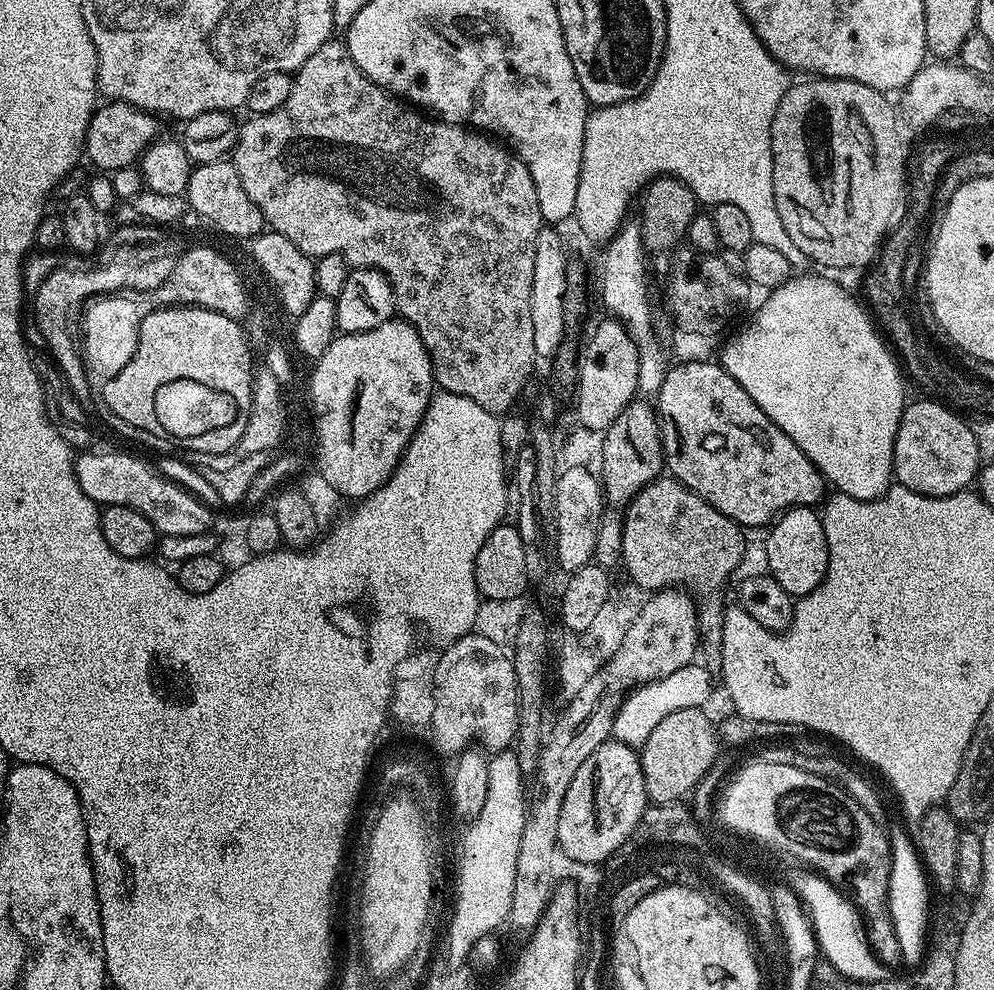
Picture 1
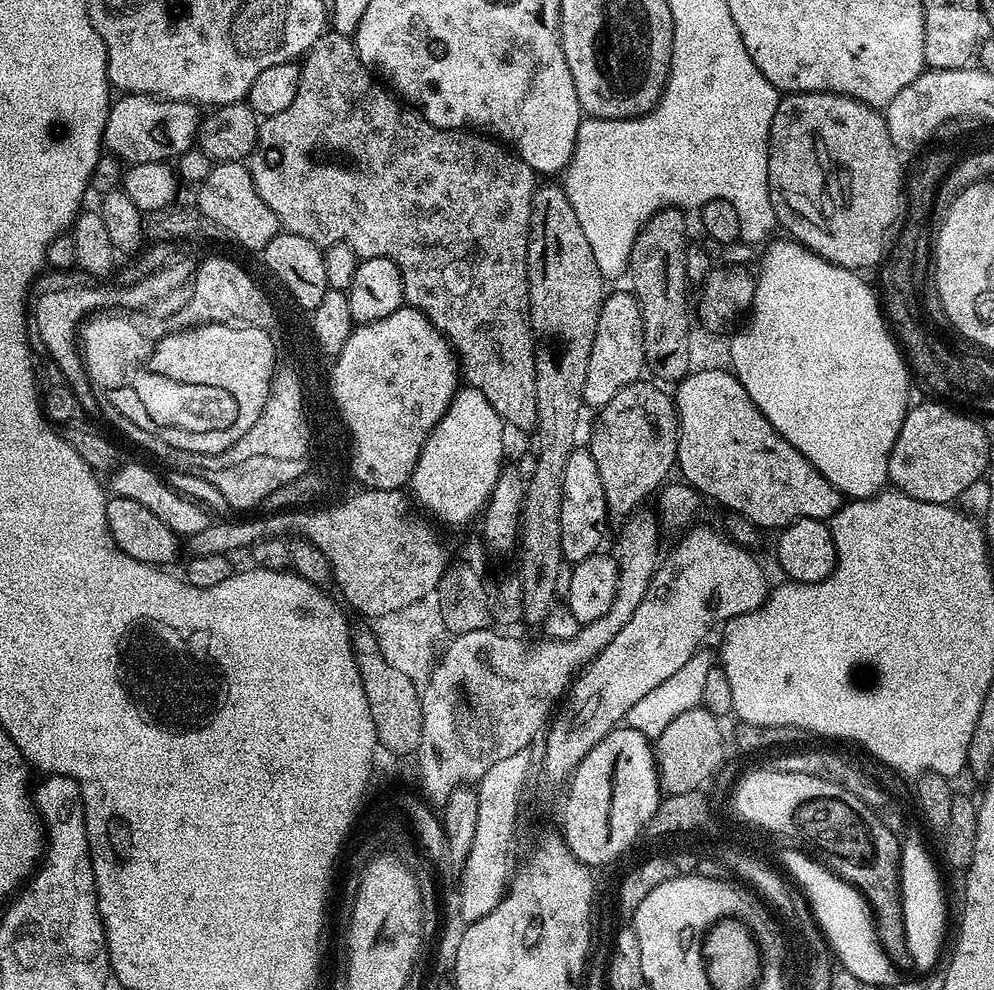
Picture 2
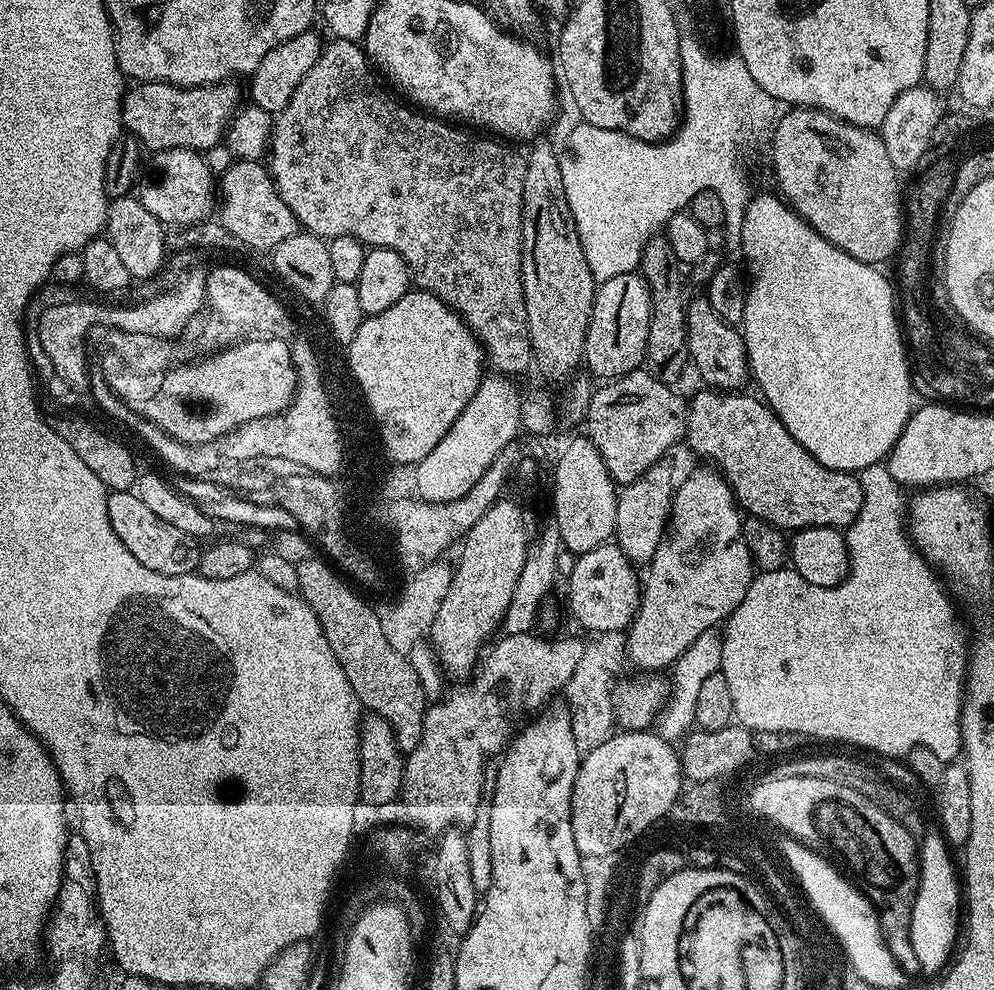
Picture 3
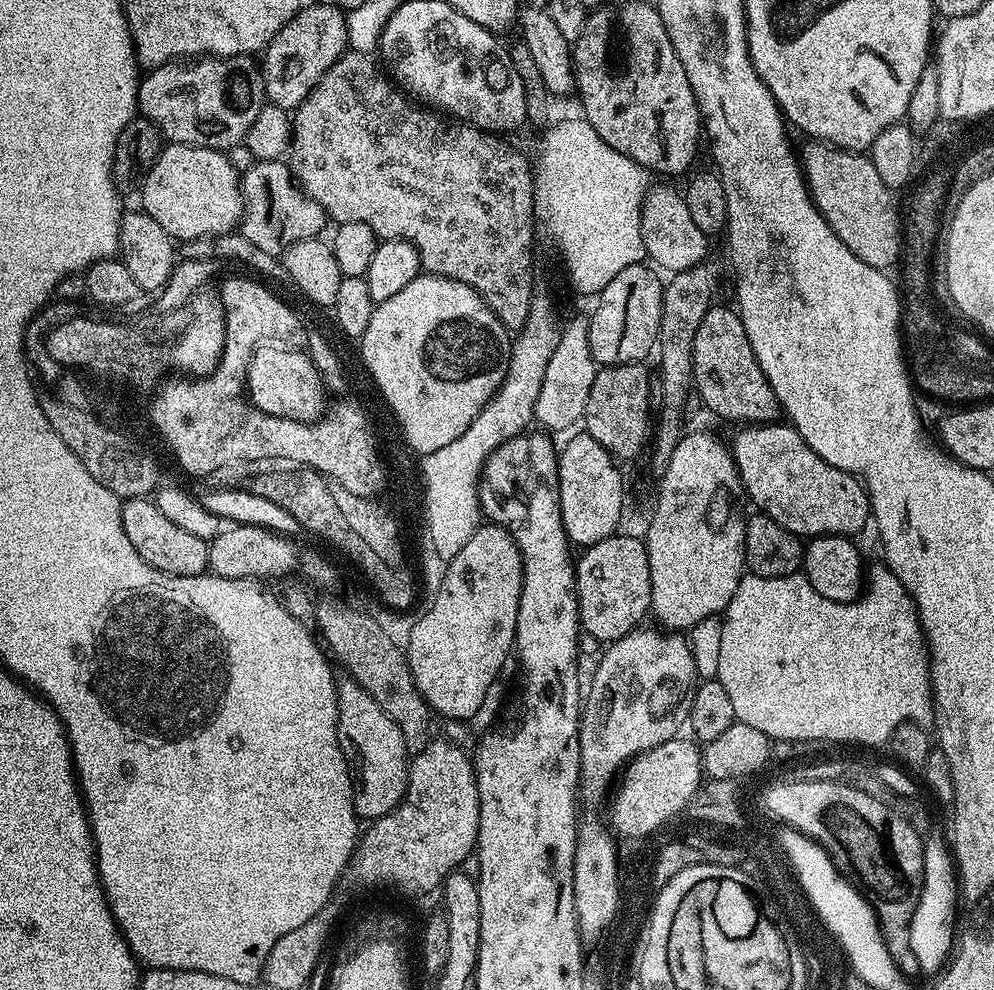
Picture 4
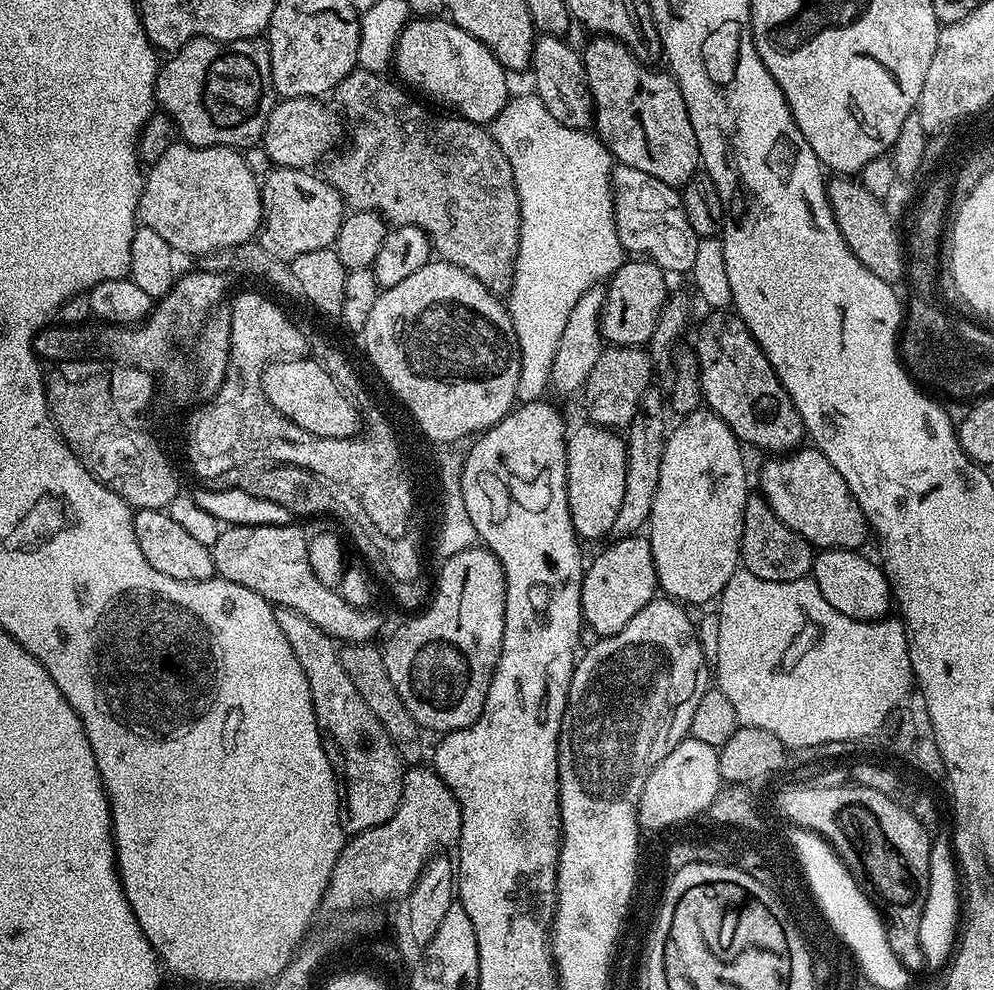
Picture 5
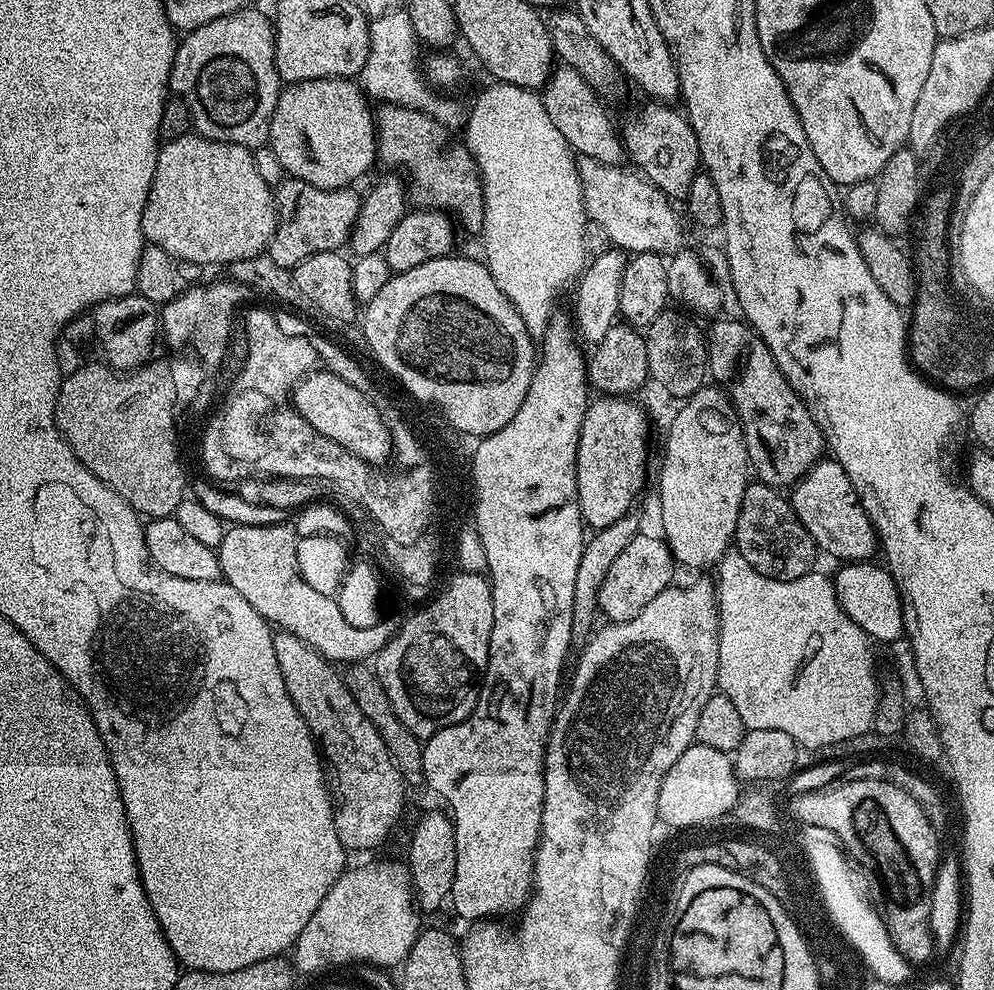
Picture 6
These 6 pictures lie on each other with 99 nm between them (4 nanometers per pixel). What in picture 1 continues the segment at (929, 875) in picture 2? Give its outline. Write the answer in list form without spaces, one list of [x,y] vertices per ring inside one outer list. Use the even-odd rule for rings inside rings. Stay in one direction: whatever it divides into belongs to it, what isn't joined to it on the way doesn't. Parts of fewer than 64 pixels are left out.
[[[898,824],[887,827],[891,842],[891,874],[888,887],[888,905],[891,920],[894,922],[895,934],[902,949],[902,962],[917,967],[921,965],[927,950],[930,913],[928,914],[928,892],[930,884],[917,851],[913,848],[910,834]]]

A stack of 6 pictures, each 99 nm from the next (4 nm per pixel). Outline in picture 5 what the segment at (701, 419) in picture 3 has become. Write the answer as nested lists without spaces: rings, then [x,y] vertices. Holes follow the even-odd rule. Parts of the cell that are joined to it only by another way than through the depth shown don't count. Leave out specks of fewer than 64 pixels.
[[[800,446],[787,454],[773,455],[770,460],[766,461],[760,468],[760,488],[764,500],[802,538],[806,538],[808,543],[817,549],[826,548],[850,548],[853,550],[863,549],[864,543],[870,540],[870,529],[868,519],[862,514],[854,494],[850,494],[850,486],[846,486],[846,478],[830,466],[830,462],[820,453],[815,446]]]

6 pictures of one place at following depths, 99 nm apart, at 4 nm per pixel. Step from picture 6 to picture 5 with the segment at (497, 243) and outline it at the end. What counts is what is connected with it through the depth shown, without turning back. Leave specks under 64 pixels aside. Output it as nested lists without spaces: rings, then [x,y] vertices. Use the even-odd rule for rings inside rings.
[[[535,94],[511,97],[504,109],[493,118],[490,131],[502,154],[506,154],[506,162],[510,162],[520,203],[520,241],[512,289],[506,294],[506,307],[514,322],[514,334],[520,347],[520,377],[516,395],[527,402],[539,400],[545,395],[544,391],[549,391],[555,354],[574,304],[588,288],[603,285],[626,262],[612,205],[614,161],[599,136],[581,128],[562,126],[562,122],[553,118]]]

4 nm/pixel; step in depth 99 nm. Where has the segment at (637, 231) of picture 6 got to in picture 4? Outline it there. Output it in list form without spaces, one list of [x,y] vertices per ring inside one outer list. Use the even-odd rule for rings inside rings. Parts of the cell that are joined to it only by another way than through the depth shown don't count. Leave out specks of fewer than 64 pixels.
[[[664,186],[649,187],[644,197],[644,207],[640,209],[640,229],[647,259],[653,265],[661,264],[673,274],[705,263],[704,255],[708,252],[709,237],[698,230],[696,223],[691,220],[690,210],[686,210],[683,195],[677,189],[675,192]]]

